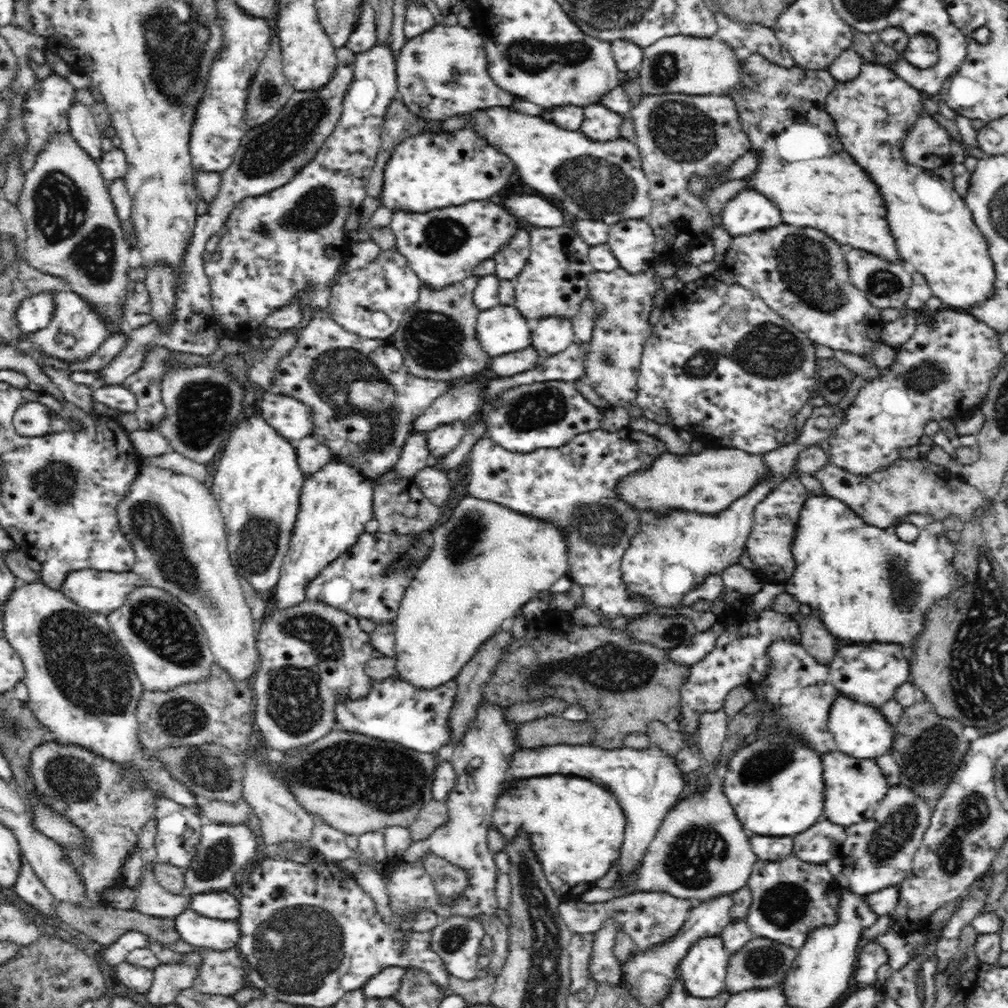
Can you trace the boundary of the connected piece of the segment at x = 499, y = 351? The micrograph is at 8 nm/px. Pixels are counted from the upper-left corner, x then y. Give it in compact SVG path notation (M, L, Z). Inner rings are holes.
M499 305L481 311L476 324L476 337L491 359L530 346L529 320L514 306Z

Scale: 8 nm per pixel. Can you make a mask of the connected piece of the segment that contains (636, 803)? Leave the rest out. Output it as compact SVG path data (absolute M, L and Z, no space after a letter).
M557 744L552 746L542 746L540 748L523 747L516 748L512 756L508 758L508 776L512 775L514 779L530 779L534 776L548 776L548 774L573 775L595 781L595 784L602 785L616 798L620 804L626 820L626 834L624 842L620 848L620 858L618 858L618 879L616 886L624 887L628 884L630 875L636 876L637 870L641 867L646 852L650 847L652 839L656 836L657 828L662 824L666 814L673 810L680 802L680 793L685 786L683 774L680 773L678 765L674 763L674 757L670 757L652 744L645 751L633 748L622 747L621 749L601 749L592 744L588 745L568 745Z

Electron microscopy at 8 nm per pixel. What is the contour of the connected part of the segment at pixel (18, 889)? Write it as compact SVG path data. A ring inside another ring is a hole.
M24 854L21 856L20 872L18 872L18 878L16 878L12 889L25 903L36 909L42 917L54 916L55 910L52 907L52 902L55 898L37 877Z

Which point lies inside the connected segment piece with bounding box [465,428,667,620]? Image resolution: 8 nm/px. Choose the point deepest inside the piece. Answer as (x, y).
(570, 485)

